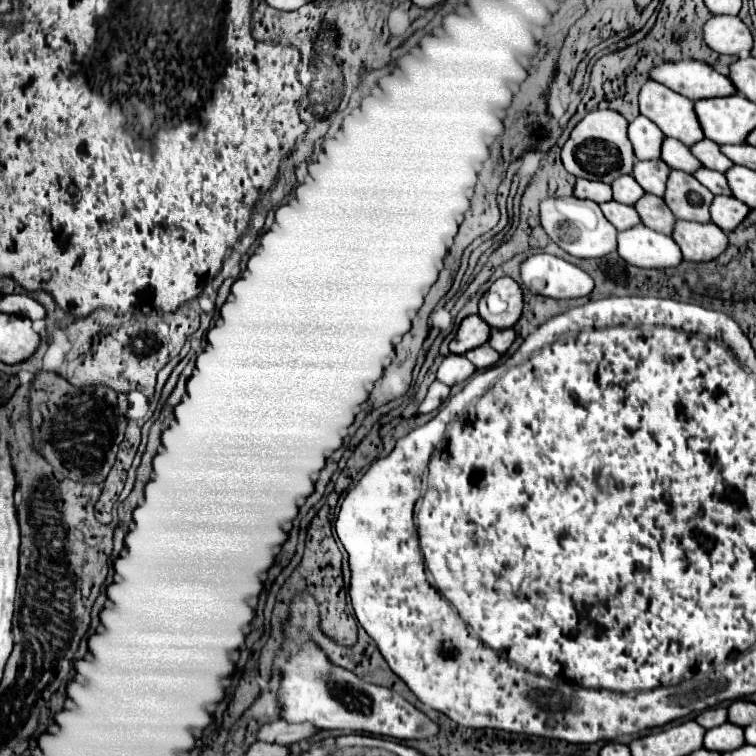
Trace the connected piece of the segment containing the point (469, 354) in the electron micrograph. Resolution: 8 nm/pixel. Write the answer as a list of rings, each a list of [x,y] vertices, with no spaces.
[[[488,343],[486,345],[480,345],[480,347],[472,349],[472,351],[466,351],[464,355],[466,355],[466,359],[470,363],[476,365],[476,369],[488,369],[488,367],[496,365],[498,359],[500,359],[500,355]]]

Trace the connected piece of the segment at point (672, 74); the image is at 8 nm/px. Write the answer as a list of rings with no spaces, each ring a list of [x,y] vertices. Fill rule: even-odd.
[[[694,59],[662,61],[650,69],[650,77],[692,101],[698,97],[726,97],[736,91],[728,77]]]

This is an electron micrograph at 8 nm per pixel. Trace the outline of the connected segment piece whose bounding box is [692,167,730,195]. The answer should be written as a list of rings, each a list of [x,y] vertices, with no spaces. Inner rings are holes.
[[[700,167],[692,173],[704,187],[708,187],[714,195],[730,195],[730,189],[728,189],[728,183],[724,181],[724,175],[718,173],[718,171],[712,171],[712,169],[706,169],[706,167]]]

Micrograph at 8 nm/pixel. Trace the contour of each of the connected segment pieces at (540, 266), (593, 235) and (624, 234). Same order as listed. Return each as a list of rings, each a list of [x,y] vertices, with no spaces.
[[[534,253],[524,259],[520,279],[532,293],[554,299],[584,297],[594,289],[594,281],[586,271],[548,253]]]
[[[548,197],[540,203],[540,225],[546,235],[566,253],[580,259],[604,257],[616,249],[616,227],[602,217],[598,203],[578,197]]]
[[[634,225],[618,233],[618,255],[636,267],[676,267],[682,261],[680,247],[670,235],[652,231],[646,225]]]

